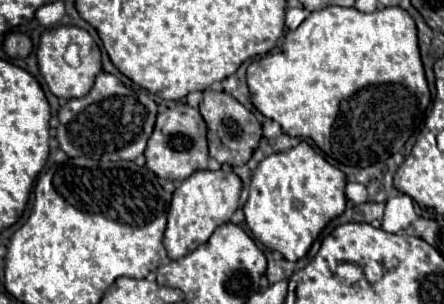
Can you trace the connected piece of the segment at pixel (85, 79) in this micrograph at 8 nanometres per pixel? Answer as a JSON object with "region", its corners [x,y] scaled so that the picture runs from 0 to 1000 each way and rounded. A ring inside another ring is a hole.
{"region":[[[126,86],[126,92],[104,99],[90,125],[81,184],[86,184],[90,237],[113,289],[113,303],[144,329],[194,316],[203,303],[203,289],[212,283],[216,243],[230,230],[230,184],[225,184],[221,145],[194,99],[185,99],[176,86]]]}

